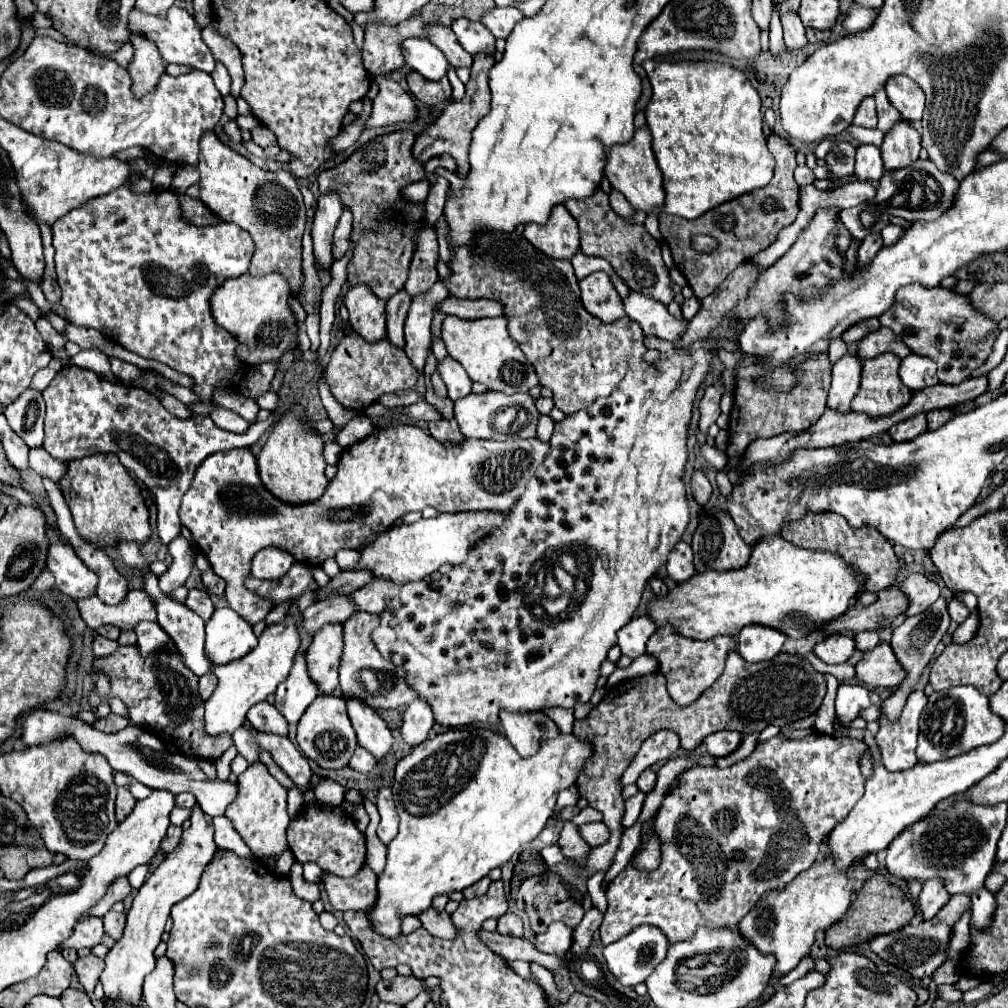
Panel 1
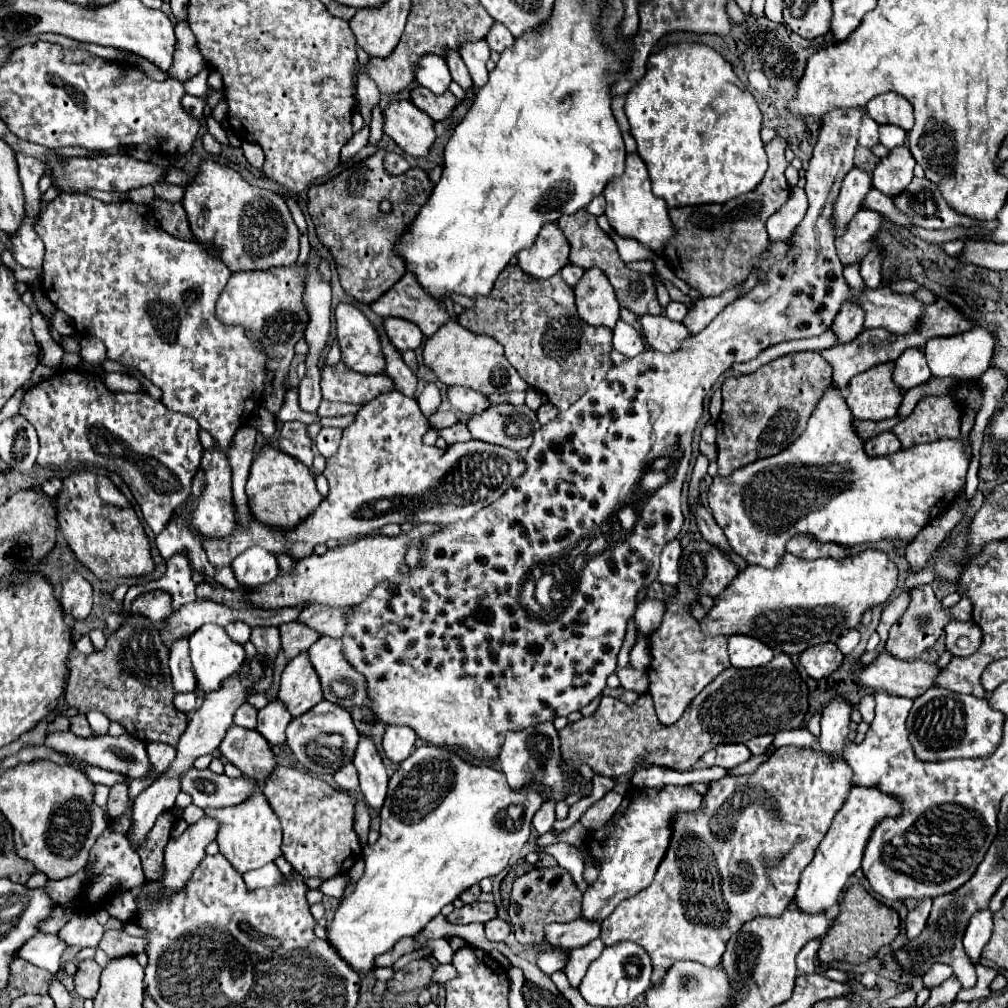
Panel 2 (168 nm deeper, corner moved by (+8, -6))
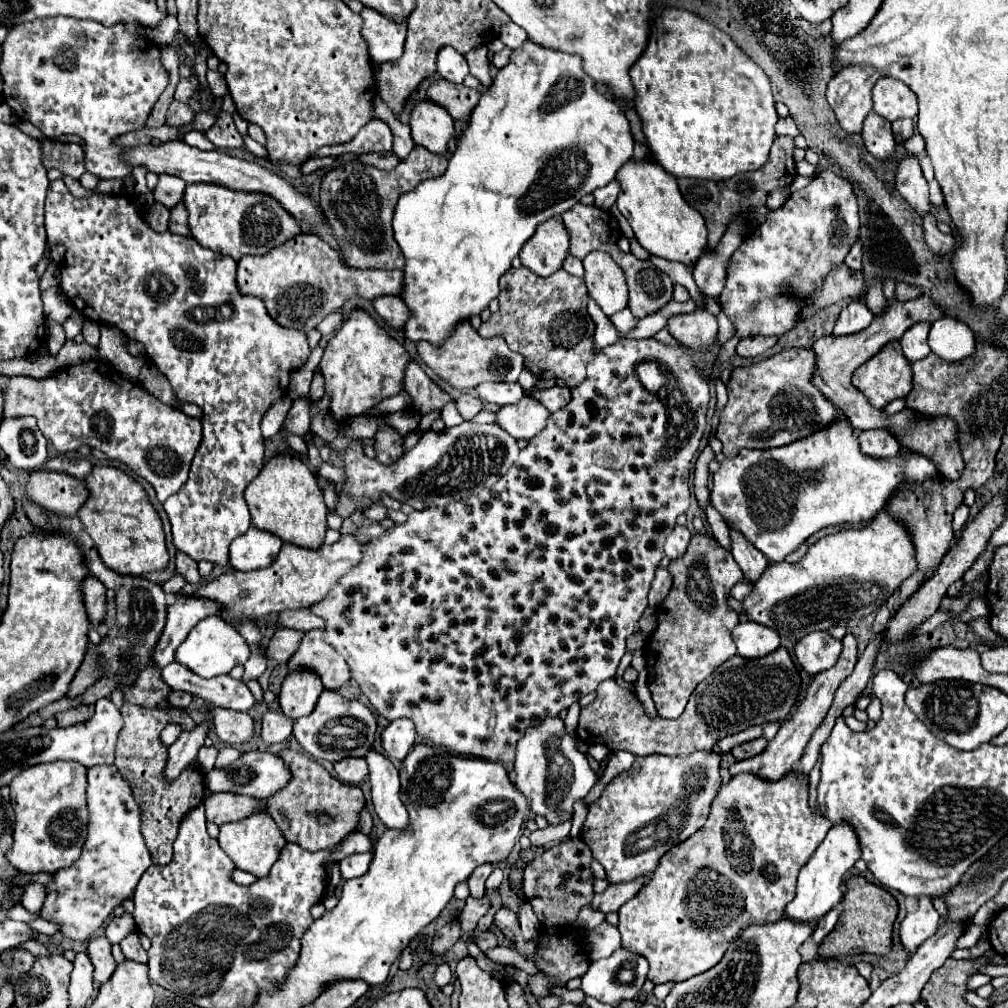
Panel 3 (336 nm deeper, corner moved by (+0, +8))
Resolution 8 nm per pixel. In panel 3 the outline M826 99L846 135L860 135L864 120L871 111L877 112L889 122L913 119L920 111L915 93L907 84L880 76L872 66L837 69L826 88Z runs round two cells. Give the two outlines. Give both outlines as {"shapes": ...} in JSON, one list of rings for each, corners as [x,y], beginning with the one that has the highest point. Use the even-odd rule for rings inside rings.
{"shapes":[[[[849,67],[847,69],[837,69],[831,77],[826,88],[826,99],[835,117],[839,127],[846,135],[860,135],[863,130],[864,120],[867,115],[873,111],[872,88],[880,76],[875,67]]],[[[882,77],[872,88],[873,111],[893,122],[917,117],[920,107],[915,93],[900,80]]]]}

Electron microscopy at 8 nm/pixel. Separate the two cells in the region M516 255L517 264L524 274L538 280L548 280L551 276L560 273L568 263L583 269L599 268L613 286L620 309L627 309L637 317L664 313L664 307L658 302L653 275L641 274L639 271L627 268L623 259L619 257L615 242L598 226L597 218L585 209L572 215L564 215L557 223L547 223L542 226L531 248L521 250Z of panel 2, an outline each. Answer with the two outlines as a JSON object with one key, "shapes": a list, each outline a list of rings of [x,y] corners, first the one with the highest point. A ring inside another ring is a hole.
{"shapes":[[[[581,209],[575,214],[562,216],[556,224],[561,228],[567,243],[569,243],[570,264],[583,269],[596,267],[602,270],[614,288],[620,309],[627,309],[627,311],[636,314],[637,317],[646,314],[661,315],[664,313],[664,307],[661,307],[658,302],[653,275],[641,274],[639,271],[627,268],[623,263],[623,259],[619,257],[615,242],[613,242],[609,234],[598,226],[597,218],[593,214]]],[[[556,223],[542,226],[531,248],[521,250],[517,255],[517,264],[529,277],[548,280],[560,273],[570,263],[570,247],[561,228]]]]}

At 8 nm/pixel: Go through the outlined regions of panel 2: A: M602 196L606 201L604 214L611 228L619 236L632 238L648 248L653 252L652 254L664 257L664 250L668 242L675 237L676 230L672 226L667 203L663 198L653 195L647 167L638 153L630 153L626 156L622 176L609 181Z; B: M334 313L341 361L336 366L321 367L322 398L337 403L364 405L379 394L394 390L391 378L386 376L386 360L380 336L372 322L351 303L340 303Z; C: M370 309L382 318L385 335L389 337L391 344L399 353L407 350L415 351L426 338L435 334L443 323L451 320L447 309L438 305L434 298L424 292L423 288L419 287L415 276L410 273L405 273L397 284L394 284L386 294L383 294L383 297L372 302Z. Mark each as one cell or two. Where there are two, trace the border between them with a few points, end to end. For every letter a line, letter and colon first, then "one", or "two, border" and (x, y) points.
A: one
B: two, border (340, 362), (342, 361), (350, 369), (365, 375), (385, 374)
C: two, border (382, 319), (394, 316), (411, 321), (426, 337)

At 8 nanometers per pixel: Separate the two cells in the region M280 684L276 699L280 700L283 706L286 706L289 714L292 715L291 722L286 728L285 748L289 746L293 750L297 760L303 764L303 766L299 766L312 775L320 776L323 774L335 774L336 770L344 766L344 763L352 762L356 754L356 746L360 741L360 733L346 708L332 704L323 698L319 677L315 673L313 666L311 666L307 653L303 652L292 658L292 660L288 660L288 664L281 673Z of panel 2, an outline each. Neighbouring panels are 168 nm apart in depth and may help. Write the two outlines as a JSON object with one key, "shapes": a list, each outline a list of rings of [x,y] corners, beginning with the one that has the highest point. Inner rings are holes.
{"shapes":[[[[305,652],[288,660],[280,684],[276,699],[286,706],[292,718],[309,712],[324,700],[319,677]]],[[[324,699],[309,712],[291,719],[286,728],[285,748],[289,746],[293,750],[303,764],[299,766],[308,773],[316,776],[335,774],[344,763],[352,762],[360,737],[347,709]]]]}

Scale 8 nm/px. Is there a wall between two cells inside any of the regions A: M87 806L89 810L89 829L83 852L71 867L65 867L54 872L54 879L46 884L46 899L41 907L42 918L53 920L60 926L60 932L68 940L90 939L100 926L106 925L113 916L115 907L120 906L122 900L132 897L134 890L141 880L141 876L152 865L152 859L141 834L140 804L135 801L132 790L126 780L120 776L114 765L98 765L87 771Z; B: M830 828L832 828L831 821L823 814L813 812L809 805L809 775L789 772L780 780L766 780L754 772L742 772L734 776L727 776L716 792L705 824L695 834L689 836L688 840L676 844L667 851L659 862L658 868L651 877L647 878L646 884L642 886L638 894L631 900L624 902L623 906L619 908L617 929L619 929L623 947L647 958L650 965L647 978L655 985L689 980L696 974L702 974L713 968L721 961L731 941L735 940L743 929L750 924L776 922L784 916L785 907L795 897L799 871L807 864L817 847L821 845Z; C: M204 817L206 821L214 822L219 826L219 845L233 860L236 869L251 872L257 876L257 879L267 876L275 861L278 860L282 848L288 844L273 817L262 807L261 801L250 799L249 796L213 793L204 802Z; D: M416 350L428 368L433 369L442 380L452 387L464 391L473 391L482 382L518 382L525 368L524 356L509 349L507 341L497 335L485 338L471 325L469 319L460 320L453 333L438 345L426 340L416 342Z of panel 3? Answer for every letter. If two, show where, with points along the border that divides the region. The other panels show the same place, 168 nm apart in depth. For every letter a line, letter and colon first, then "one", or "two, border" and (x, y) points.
A: one
B: one
C: two, border (262, 807), (255, 809), (249, 815), (240, 819), (223, 823), (219, 827)
D: one

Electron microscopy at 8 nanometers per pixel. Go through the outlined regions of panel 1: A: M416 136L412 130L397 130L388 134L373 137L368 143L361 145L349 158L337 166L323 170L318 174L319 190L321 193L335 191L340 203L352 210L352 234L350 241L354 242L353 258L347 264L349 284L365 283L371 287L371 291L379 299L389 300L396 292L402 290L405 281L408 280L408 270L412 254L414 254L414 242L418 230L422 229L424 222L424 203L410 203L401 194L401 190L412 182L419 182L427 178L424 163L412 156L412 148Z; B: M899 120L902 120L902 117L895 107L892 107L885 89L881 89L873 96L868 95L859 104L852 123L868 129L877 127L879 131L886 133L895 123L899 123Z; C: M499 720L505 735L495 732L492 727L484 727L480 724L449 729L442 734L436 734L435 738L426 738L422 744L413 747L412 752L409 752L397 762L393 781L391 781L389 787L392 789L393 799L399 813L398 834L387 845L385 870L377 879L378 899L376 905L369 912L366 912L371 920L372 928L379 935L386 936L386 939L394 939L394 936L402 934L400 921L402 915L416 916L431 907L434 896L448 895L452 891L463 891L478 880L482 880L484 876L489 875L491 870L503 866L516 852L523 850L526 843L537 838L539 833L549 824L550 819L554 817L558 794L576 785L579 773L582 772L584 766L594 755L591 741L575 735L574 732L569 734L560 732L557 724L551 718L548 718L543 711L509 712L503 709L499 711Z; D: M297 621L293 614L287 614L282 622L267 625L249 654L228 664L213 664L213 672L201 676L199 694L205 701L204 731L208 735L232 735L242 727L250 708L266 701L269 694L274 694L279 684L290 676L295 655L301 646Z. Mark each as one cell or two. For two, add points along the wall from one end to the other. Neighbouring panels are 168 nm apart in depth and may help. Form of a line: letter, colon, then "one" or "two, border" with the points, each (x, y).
A: one
B: two, border (873, 96), (875, 111), (877, 126)
C: two, border (559, 732), (553, 737), (543, 738), (536, 751), (527, 757), (519, 754), (505, 735)
D: two, border (212, 672), (215, 677), (215, 687), (205, 701)

